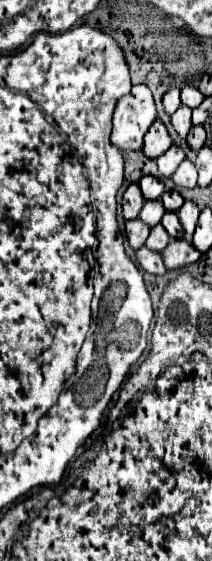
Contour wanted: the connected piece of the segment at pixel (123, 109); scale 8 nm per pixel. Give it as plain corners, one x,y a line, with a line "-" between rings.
135,85
129,95
117,101
113,113
111,141
123,151
143,147
143,137
155,121
155,103
147,85

